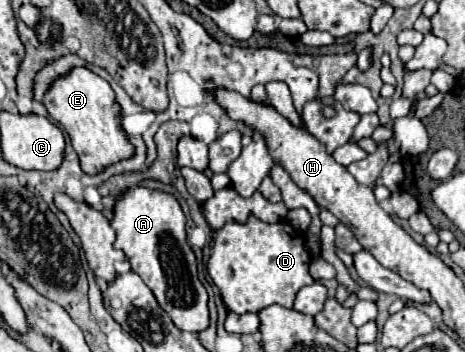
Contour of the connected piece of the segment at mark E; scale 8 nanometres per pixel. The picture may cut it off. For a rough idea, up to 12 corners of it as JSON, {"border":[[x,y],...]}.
{"border":[[91,70],[55,80],[43,104],[85,174],[135,154],[113,88]]}

